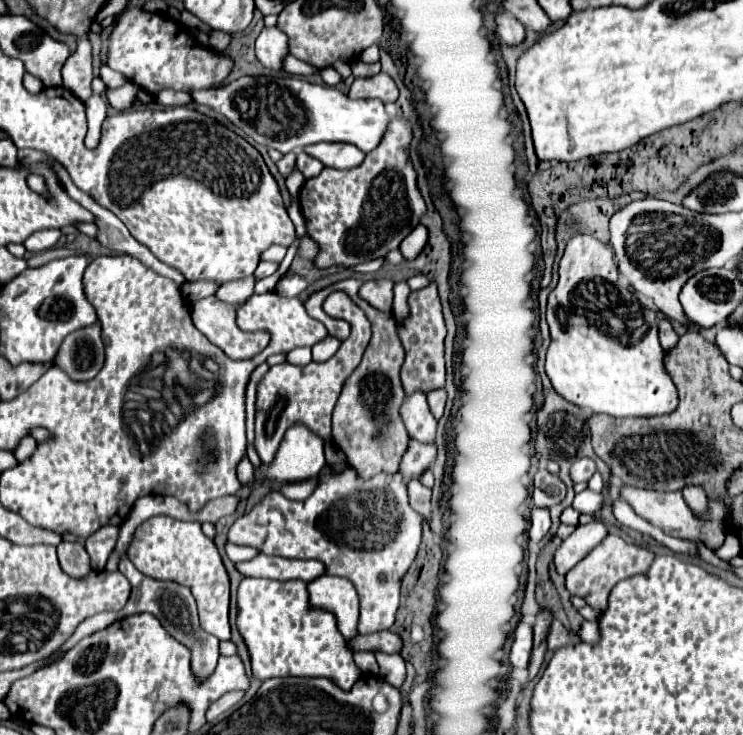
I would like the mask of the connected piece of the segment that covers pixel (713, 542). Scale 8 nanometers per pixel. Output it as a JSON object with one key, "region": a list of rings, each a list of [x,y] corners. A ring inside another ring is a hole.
{"region":[[[625,486],[623,492],[621,492],[621,500],[629,502],[639,516],[643,516],[653,526],[661,528],[667,536],[685,538],[685,540],[693,540],[693,542],[699,540],[711,550],[717,550],[725,542],[725,524],[717,522],[717,520],[697,518],[691,512],[691,508],[687,506],[687,502],[683,500],[681,492],[655,492],[655,490],[639,490],[639,488]]]}

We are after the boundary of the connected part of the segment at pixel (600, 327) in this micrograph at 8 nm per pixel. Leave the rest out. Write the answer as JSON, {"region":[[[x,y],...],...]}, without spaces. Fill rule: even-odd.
{"region":[[[579,234],[575,238],[569,240],[567,248],[565,248],[565,254],[561,258],[561,264],[559,264],[559,284],[557,288],[549,294],[549,304],[547,304],[547,322],[549,322],[549,330],[551,330],[551,344],[549,344],[549,350],[547,350],[547,362],[545,362],[545,370],[547,370],[547,376],[553,384],[553,388],[569,402],[581,406],[581,408],[587,408],[591,410],[593,414],[609,414],[613,418],[653,418],[653,416],[665,416],[665,414],[671,414],[677,410],[679,406],[679,394],[677,394],[677,388],[665,368],[665,350],[661,348],[661,342],[659,342],[659,326],[657,326],[657,314],[641,304],[629,284],[625,280],[621,280],[619,272],[617,272],[617,264],[613,262],[613,250],[605,244],[601,244],[597,238],[589,236],[589,234]]]}

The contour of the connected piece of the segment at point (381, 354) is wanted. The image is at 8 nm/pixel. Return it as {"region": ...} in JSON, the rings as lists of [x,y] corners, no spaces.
{"region":[[[347,278],[341,282],[335,282],[319,292],[313,292],[307,300],[305,300],[305,310],[311,318],[319,320],[325,324],[327,332],[335,338],[347,338],[351,324],[339,318],[331,318],[323,312],[321,304],[323,300],[335,292],[335,290],[343,290],[351,296],[351,300],[365,312],[367,320],[371,322],[371,340],[369,346],[363,354],[361,364],[355,368],[355,372],[347,378],[343,392],[337,400],[335,412],[333,412],[333,442],[337,444],[337,448],[341,448],[347,454],[347,460],[353,468],[357,468],[359,476],[363,478],[371,478],[379,472],[385,474],[397,474],[399,472],[399,464],[401,464],[401,456],[407,450],[407,430],[403,428],[403,422],[399,418],[399,406],[405,398],[401,380],[399,380],[399,368],[403,364],[405,352],[401,346],[401,340],[397,336],[397,322],[393,318],[391,312],[381,312],[377,308],[373,308],[371,304],[367,304],[361,296],[359,296],[359,288],[363,286],[363,280],[357,278]]]}

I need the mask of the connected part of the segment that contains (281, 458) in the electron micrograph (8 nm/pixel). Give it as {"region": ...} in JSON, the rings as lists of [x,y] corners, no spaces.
{"region":[[[295,424],[287,430],[276,454],[276,481],[264,481],[264,470],[255,469],[252,489],[262,485],[278,491],[285,482],[315,478],[325,464],[325,442],[311,430]]]}

